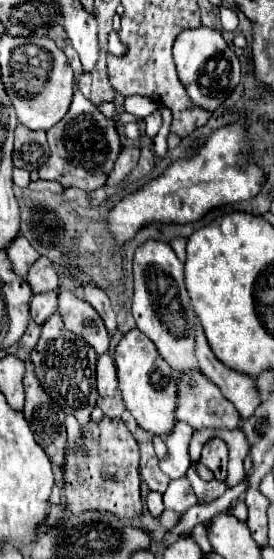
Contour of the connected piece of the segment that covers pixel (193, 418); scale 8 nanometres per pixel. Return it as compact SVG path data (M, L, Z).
M194 372L178 380L176 418L188 422L194 430L202 428L234 430L240 422L236 408L200 372Z

